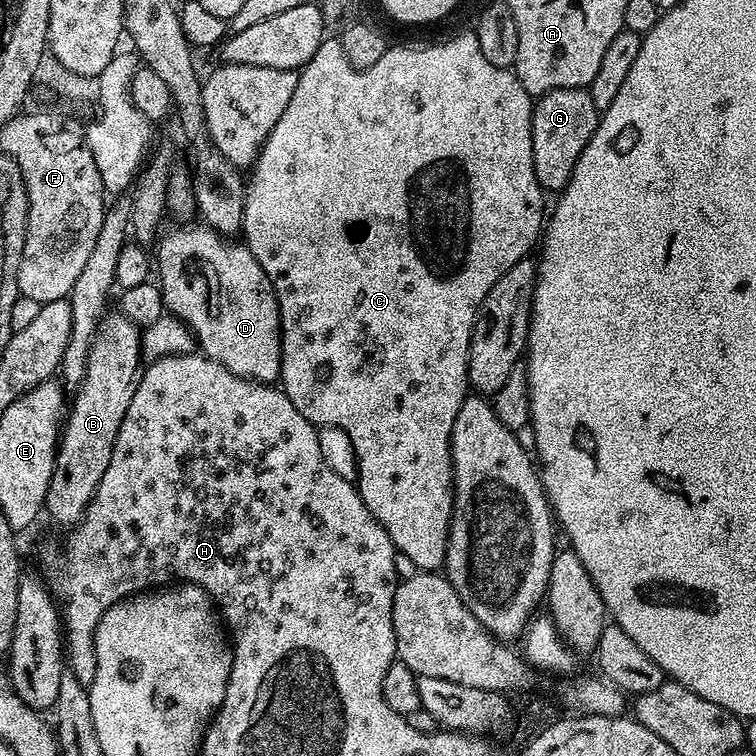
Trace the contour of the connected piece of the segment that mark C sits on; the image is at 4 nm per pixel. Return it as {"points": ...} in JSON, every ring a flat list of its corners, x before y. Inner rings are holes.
{"points":[[475,34,468,36,456,36,453,40,444,40,441,44,432,44,429,48,396,48,389,46,382,58,374,62,374,66,369,68,354,68,352,63,346,58,344,48,336,38,326,38,322,46,318,46,314,58,306,62,303,68,299,69,300,77,298,86,294,86,294,95,291,96,286,110,282,110,282,118,270,130,266,142,260,147,260,152,256,155,256,163,251,165,250,171,246,176,244,186,244,209,242,210,242,240,258,258,258,266,266,270,266,278,274,286,274,294,278,298,280,307,280,380,284,393,298,406,298,414,302,414,312,424,328,428,341,428,348,435,348,440,352,443,352,452,356,455,356,472,354,483,360,490,362,502,374,514,374,518,390,534,392,545,396,548,401,557,404,556,413,565,416,570,440,570,443,569,444,559,446,558,446,546,448,545,448,535,450,534,450,522,452,521,452,503,454,502,454,482,452,481,452,431,454,430,454,418,458,418,458,410,462,410,462,402,470,394,470,385,468,383,468,347,472,331,476,325,476,315,480,313,482,302,486,294,490,294,490,286,510,270,519,260,525,259,528,252,537,247,538,241,542,236,542,229,546,223,546,208,544,212,544,199,546,193,541,188,538,178,534,174,534,150,532,149,532,105,533,97,522,86,522,82,517,78,515,71,498,66,490,66,490,61,482,55,482,46,478,46,478,38]]}

